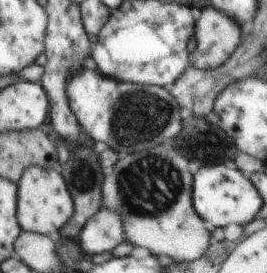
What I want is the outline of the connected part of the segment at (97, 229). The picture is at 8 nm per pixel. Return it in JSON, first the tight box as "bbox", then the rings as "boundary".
{"bbox":[79,205,124,256],"boundary":[[[102,205],[84,224],[79,244],[86,255],[95,256],[95,254],[111,252],[124,239],[121,215]]]}

